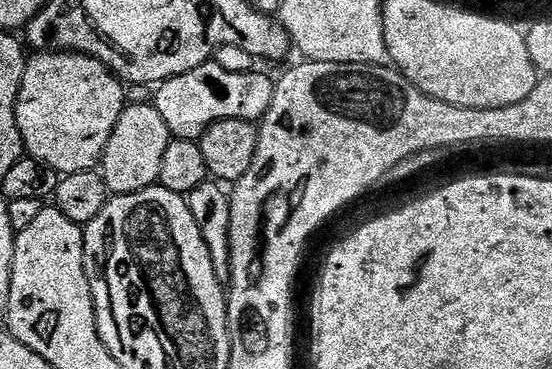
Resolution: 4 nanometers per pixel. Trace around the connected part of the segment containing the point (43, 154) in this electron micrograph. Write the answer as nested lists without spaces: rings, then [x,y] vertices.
[[[45,51],[33,54],[28,59],[28,64],[24,70],[22,85],[20,86],[18,101],[16,102],[16,120],[18,121],[18,129],[22,133],[25,152],[31,158],[46,164],[50,169],[60,172],[61,176],[93,170],[99,164],[100,160],[104,158],[104,150],[110,141],[110,133],[114,133],[114,125],[118,125],[118,117],[122,117],[122,113],[124,112],[126,106],[124,90],[126,90],[125,84],[117,79],[113,71],[105,63],[89,55],[78,55],[74,51]]]

